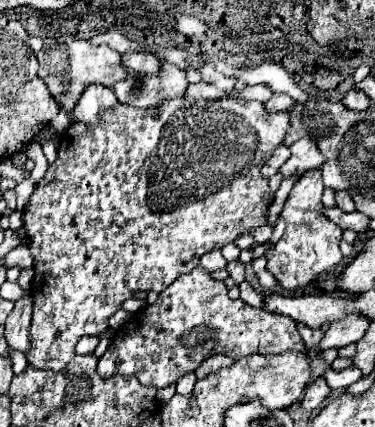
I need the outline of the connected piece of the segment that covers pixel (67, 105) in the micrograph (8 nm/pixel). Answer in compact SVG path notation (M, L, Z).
M47 36L43 46L35 50L39 60L39 78L47 84L49 92L59 102L61 110L71 114L81 92L89 84L113 86L115 82L127 76L127 70L121 66L121 54L111 50L109 46L91 44L91 38L73 38L73 36Z

